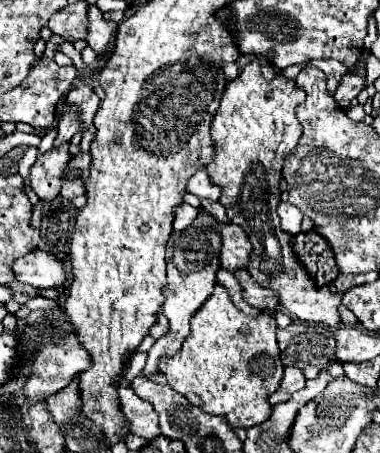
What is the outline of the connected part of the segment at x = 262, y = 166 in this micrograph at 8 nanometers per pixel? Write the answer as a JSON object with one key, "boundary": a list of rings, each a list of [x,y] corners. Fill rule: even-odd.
{"boundary":[[[253,57],[253,61],[247,67],[243,67],[241,75],[235,81],[227,83],[221,95],[219,109],[211,121],[211,137],[215,141],[215,153],[213,153],[211,163],[205,165],[205,171],[211,177],[211,181],[221,187],[219,203],[227,209],[227,217],[235,225],[243,227],[243,231],[249,235],[253,243],[253,259],[249,263],[249,273],[253,275],[253,279],[261,285],[265,283],[265,287],[269,289],[279,291],[281,307],[287,309],[293,317],[301,321],[313,321],[313,323],[323,323],[327,327],[335,327],[341,321],[337,307],[341,305],[343,295],[331,293],[329,287],[313,285],[313,279],[309,279],[305,271],[301,271],[301,265],[297,263],[297,259],[293,259],[293,249],[289,245],[291,237],[285,235],[285,231],[281,231],[281,225],[277,219],[281,169],[283,169],[285,157],[293,151],[293,147],[297,145],[301,137],[301,125],[295,117],[295,107],[305,99],[305,91],[297,87],[293,79],[287,79],[281,73],[277,73],[275,79],[267,81],[261,73],[261,63],[263,61],[259,57]]]}

